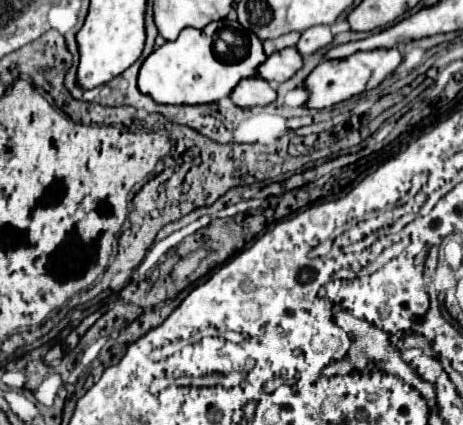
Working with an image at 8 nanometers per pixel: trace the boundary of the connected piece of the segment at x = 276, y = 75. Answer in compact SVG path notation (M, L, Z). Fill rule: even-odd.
M285 48L279 50L277 54L271 54L261 66L259 66L259 76L265 78L267 82L285 82L295 76L297 70L303 66L303 56L299 54L297 48Z

